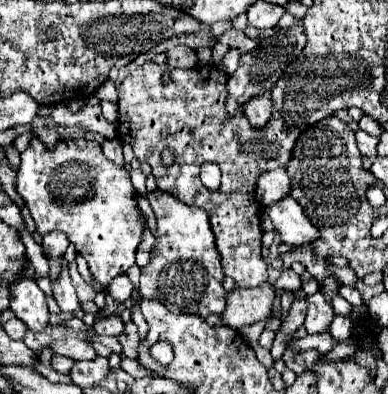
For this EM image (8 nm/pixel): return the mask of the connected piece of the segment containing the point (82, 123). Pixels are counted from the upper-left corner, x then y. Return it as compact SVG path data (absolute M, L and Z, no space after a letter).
M90 97L90 99L86 101L84 109L78 111L78 113L70 113L66 107L64 107L64 113L62 113L62 109L58 107L58 109L54 111L54 119L56 119L56 123L60 123L60 125L76 127L76 131L92 131L92 133L104 135L106 139L116 139L116 125L108 123L108 121L102 117L98 97Z

